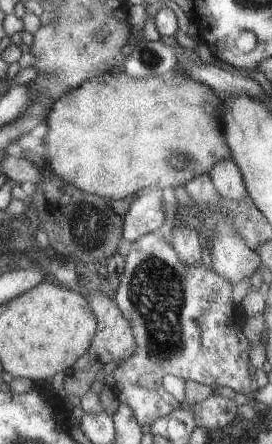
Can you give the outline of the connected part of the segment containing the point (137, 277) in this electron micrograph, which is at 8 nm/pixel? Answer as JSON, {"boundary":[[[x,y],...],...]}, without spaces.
{"boundary":[[[158,231],[145,233],[131,244],[131,248],[129,248],[129,252],[127,252],[127,256],[125,256],[125,264],[123,264],[121,276],[119,276],[119,286],[117,286],[117,289],[110,293],[110,295],[114,300],[115,306],[119,308],[121,316],[129,322],[131,334],[133,334],[133,338],[135,338],[135,352],[126,359],[118,361],[117,367],[112,371],[113,384],[111,387],[117,400],[116,402],[118,402],[118,404],[123,403],[129,407],[129,410],[133,412],[133,416],[140,427],[144,424],[149,426],[158,418],[164,417],[178,407],[175,398],[169,396],[169,394],[163,390],[163,386],[161,386],[161,378],[165,375],[173,375],[184,381],[193,380],[209,387],[225,387],[244,395],[250,394],[249,384],[251,384],[252,370],[247,366],[249,342],[247,342],[247,338],[243,336],[242,326],[235,322],[235,318],[232,317],[234,303],[233,300],[231,300],[231,289],[233,288],[234,284],[231,284],[231,282],[225,280],[225,278],[221,278],[221,276],[217,276],[217,274],[211,270],[211,267],[207,268],[207,266],[203,266],[201,261],[199,261],[197,266],[181,266],[181,260],[177,260],[177,254],[175,254],[171,243],[167,242]]]}

